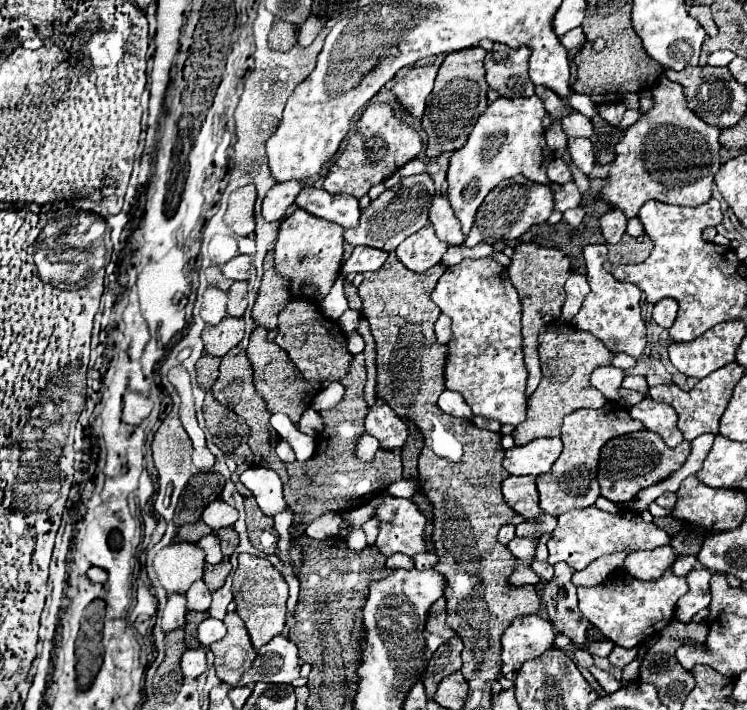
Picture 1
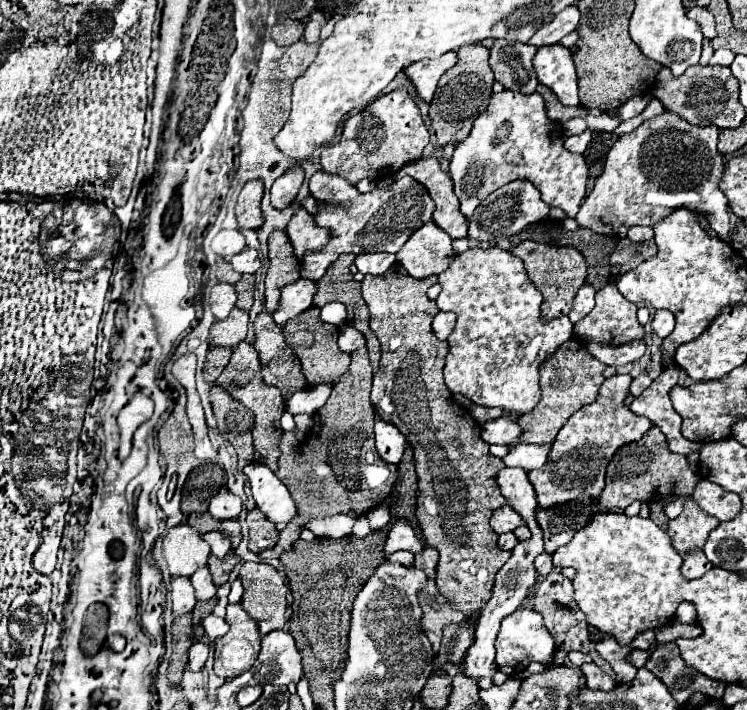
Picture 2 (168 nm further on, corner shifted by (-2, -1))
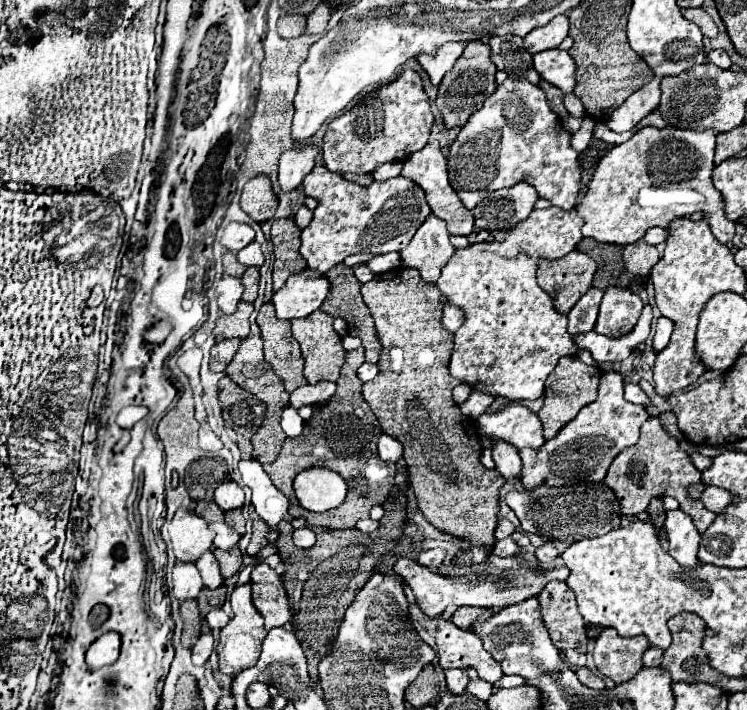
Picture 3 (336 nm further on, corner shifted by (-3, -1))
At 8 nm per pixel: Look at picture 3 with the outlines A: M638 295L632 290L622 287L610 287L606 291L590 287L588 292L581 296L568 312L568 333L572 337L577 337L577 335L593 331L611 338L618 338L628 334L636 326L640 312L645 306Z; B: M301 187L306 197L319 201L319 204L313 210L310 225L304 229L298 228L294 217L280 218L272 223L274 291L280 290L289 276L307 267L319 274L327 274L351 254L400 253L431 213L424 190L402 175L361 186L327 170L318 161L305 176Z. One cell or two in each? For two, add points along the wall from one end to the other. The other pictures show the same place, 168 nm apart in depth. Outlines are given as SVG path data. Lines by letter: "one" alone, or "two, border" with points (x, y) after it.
A: two, border (605, 291), (601, 297), (593, 331)
B: two, border (301, 229), (298, 249), (307, 266)

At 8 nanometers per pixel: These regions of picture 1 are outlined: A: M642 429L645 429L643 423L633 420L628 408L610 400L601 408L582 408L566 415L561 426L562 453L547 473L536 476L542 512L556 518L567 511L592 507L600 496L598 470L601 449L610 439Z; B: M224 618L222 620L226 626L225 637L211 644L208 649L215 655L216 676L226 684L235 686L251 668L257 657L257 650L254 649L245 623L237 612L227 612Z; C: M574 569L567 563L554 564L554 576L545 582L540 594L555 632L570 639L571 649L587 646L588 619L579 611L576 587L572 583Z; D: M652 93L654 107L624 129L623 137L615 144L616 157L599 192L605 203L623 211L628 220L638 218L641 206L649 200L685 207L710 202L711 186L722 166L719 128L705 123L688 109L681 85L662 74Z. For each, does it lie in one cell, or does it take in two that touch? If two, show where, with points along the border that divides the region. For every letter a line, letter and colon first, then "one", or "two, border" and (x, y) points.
A: one
B: one
C: one
D: one

